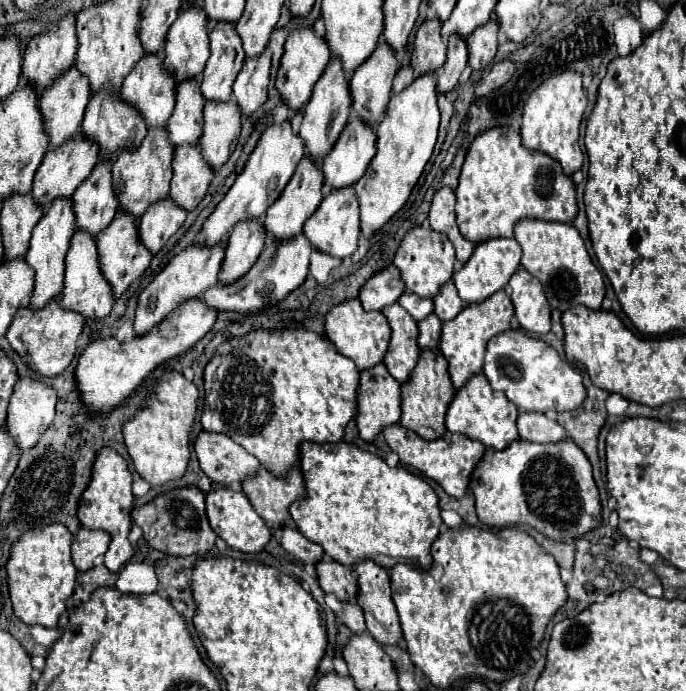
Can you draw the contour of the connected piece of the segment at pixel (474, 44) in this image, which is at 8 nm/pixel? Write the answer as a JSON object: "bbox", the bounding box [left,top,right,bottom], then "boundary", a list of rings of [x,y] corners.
{"bbox":[466,20,498,72],"boundary":[[[494,20],[488,22],[486,26],[474,30],[474,34],[470,34],[470,38],[466,38],[468,64],[470,64],[472,72],[482,72],[488,68],[488,64],[496,56],[496,48],[498,48],[496,38],[498,38],[498,26]]]}

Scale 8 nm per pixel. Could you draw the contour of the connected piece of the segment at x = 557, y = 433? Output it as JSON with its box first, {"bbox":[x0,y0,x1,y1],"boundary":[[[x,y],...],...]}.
{"bbox":[518,412,568,444],"boundary":[[[520,412],[518,430],[520,430],[520,438],[528,440],[528,442],[554,444],[554,442],[568,438],[566,428],[558,426],[556,420],[548,418],[546,414],[540,414],[540,412]]]}

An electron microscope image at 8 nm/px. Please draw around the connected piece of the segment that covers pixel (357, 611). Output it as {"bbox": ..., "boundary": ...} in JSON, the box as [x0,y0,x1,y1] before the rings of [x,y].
{"bbox":[338,602,366,634],"boundary":[[[344,602],[344,610],[338,614],[338,618],[344,620],[344,624],[354,632],[354,634],[364,634],[366,632],[366,622],[364,622],[364,612],[358,604]]]}

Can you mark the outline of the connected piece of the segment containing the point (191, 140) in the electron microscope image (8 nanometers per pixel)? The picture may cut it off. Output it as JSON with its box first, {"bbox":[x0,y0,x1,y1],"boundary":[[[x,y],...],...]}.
{"bbox":[166,82,202,148],"boundary":[[[186,82],[186,86],[178,86],[176,90],[176,108],[170,116],[166,130],[168,138],[174,144],[174,148],[188,144],[198,144],[202,136],[202,94],[198,94],[198,82]]]}

